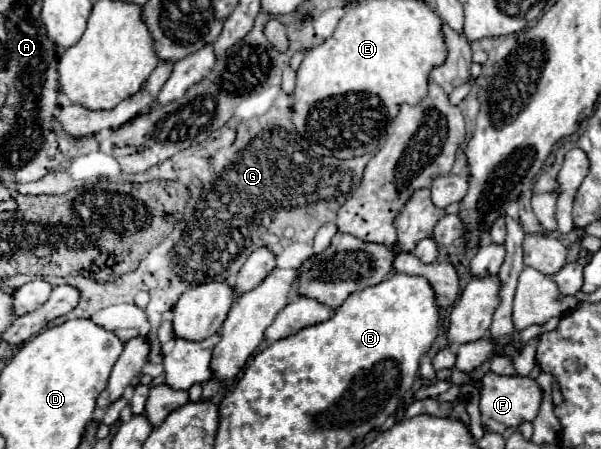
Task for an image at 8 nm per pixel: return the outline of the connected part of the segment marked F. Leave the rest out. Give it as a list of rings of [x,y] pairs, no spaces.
[[[486,373],[482,377],[482,389],[480,389],[480,411],[482,411],[482,425],[488,431],[494,433],[504,433],[508,427],[518,427],[526,421],[534,421],[540,405],[544,391],[540,385],[530,379],[530,377],[500,377],[496,373]]]

